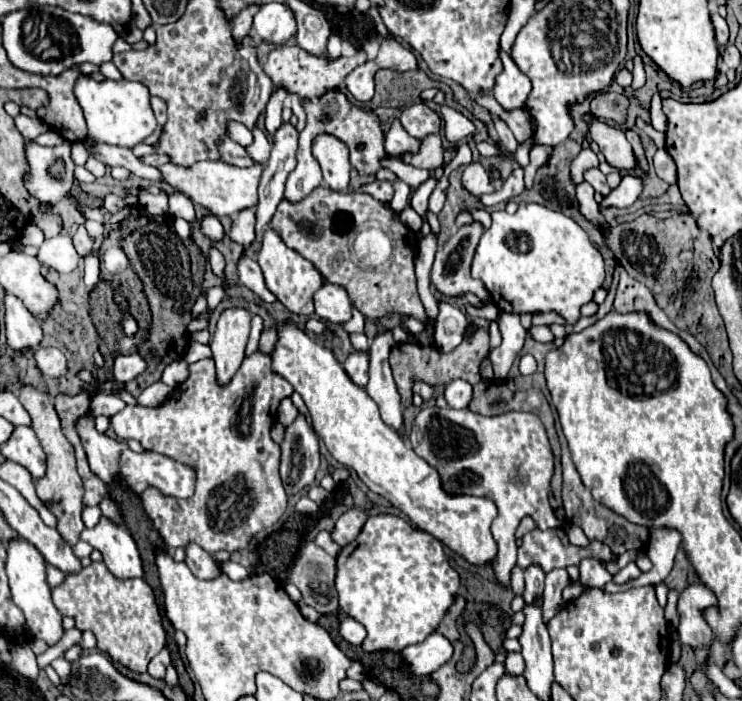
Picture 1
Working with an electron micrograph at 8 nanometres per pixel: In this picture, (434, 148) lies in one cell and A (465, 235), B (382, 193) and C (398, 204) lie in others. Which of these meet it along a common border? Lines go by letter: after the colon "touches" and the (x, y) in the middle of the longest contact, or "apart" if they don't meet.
A: apart
B: apart
C: apart

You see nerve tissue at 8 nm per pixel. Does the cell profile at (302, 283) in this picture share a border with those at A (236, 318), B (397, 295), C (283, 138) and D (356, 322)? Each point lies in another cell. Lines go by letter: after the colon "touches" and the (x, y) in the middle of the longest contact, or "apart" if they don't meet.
A: apart
B: touches (298, 252)
C: touches (262, 240)
D: apart

